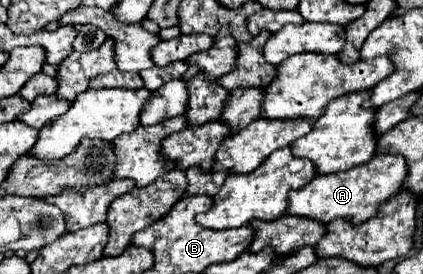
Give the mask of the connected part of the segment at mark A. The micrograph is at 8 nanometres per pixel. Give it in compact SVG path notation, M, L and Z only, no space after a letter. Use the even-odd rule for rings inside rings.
M373 155L369 163L357 165L343 173L317 175L305 187L289 193L287 215L309 217L319 223L329 223L333 219L347 219L359 225L375 215L379 205L391 195L401 191L401 181L407 175L407 165L401 155Z

